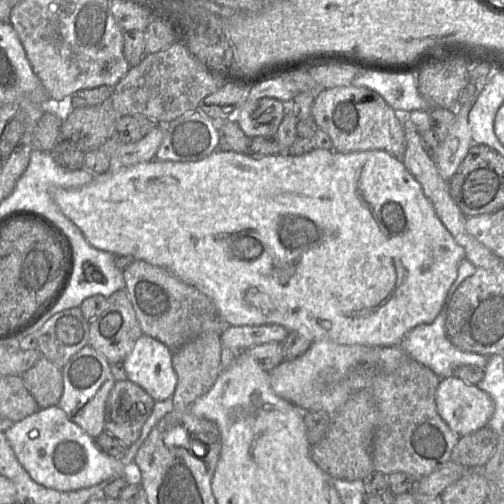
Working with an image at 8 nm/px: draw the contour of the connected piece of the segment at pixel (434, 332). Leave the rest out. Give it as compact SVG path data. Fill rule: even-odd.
M467 259L462 260L458 266L458 273L455 281L451 285L445 302L442 306L440 313L435 320L431 323L420 324L409 331L401 340L400 348L413 360L422 363L430 368L439 378L447 378L454 374L454 371L463 365L474 365L480 368L485 368L488 357L480 354L462 351L456 348L446 337L445 321L447 316L448 307L451 298L460 286L460 284L468 277L473 275L476 271L476 267Z

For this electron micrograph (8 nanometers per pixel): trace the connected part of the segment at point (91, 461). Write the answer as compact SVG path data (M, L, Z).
M58 405L39 409L15 422L6 431L6 439L31 478L48 488L78 490L125 476L123 460L101 452L95 440L72 422Z

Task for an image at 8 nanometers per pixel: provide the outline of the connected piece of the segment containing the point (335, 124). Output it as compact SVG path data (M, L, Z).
M353 85L325 89L315 98L311 117L330 136L337 152L384 150L397 159L404 158L406 138L398 112L371 89Z

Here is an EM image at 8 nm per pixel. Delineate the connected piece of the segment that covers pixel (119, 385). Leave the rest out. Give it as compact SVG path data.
M128 379L116 381L105 404L104 430L130 446L139 438L154 404L155 400L137 384Z

